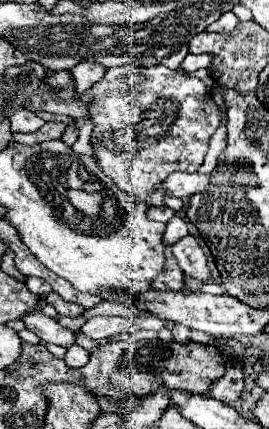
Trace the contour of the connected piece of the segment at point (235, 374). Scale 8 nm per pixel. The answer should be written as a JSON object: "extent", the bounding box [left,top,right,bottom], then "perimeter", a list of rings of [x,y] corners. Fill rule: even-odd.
{"extent":[210,355,244,401],"perimeter":[[[224,355],[226,359],[226,375],[222,379],[218,379],[210,391],[210,397],[216,397],[220,401],[236,401],[244,389],[244,379],[242,379],[242,369],[240,367],[232,367],[228,361],[228,355]]]}

